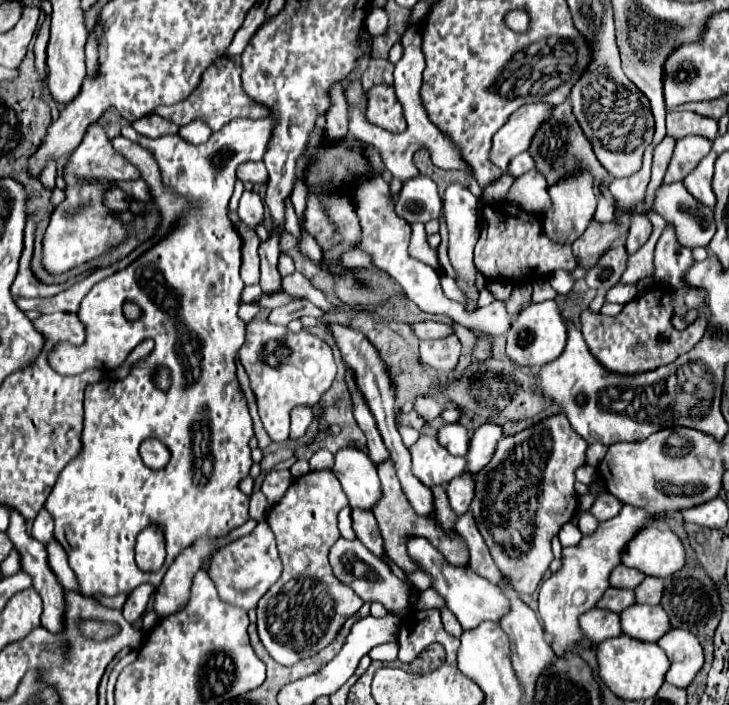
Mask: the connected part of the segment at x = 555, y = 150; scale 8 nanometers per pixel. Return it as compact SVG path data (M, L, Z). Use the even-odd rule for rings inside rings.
M565 100L559 106L551 106L551 116L535 132L535 136L531 140L531 146L529 146L529 154L535 160L537 170L545 176L549 186L553 186L553 184L557 184L565 178L571 178L573 172L575 174L589 172L593 176L595 188L601 190L601 192L607 190L609 184L611 184L611 176L609 176L609 172L605 172L601 162L595 158L595 152L593 152L589 140L585 138L579 122L575 120L575 116L571 112L571 102L569 100Z

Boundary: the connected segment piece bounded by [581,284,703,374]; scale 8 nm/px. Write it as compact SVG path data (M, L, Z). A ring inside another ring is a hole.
M655 284L639 300L625 304L621 314L603 316L585 310L581 314L581 332L591 354L601 362L603 368L615 374L639 374L655 370L673 362L677 356L689 352L703 338L703 322L693 322L685 330L675 330L671 324L671 292ZM659 336L667 336L665 342L657 342Z

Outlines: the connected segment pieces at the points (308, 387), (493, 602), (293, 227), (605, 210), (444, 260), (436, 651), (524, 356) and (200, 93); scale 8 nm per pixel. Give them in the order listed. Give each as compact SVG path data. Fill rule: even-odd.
M251 320L247 324L247 338L239 350L239 360L249 374L261 422L273 442L289 438L291 410L295 406L317 406L337 372L333 352L321 338L305 330L293 334L287 328L271 326L265 320Z
M409 536L407 554L425 574L429 574L433 578L431 588L445 600L445 606L457 616L463 630L475 628L479 622L485 622L485 620L499 622L499 618L503 614L507 614L505 610L507 610L509 602L495 584L491 584L487 578L475 574L469 566L455 566L455 564L447 562L447 558L435 546L431 546L431 542L427 542L425 538Z
M289 198L285 200L285 230L289 234L293 234L295 238L299 238L299 220L297 220L297 216L293 212L293 204L291 204Z
M599 194L599 204L597 204L597 212L595 212L595 222L599 224L605 224L605 222L611 222L613 216L615 216L615 206L613 206L613 198L611 194Z
M444 216L440 221L439 234L441 236L441 244L437 249L439 261L445 269L446 274L455 279L457 277L457 274L455 274L455 271L453 270L448 257L448 230Z
M432 643L419 654L419 658L411 664L399 664L399 662L393 662L391 666L399 666L403 670L409 670L409 672L425 674L429 670L435 670L439 668L441 664L445 662L445 649L439 643Z
M547 300L541 304L529 304L523 312L515 316L507 332L507 356L519 366L543 366L563 352L565 340L567 340L567 328L557 302Z
M221 58L217 64L211 64L205 70L205 74L203 74L201 84L195 88L195 92L187 100L179 102L175 106L161 106L155 112L159 116L175 122L177 126L189 124L193 118L203 118L213 132L217 132L221 126L225 126L233 118L257 120L257 118L265 118L267 116L267 110L263 110L263 106L255 106L255 102L251 102L251 98L247 98L247 94L243 94L243 88L241 88L241 66L233 64L229 58Z

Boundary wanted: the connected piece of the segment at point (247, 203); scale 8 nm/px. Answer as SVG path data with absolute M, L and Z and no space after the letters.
M243 192L237 209L239 218L245 226L251 230L257 230L257 226L263 222L263 202L255 192Z

